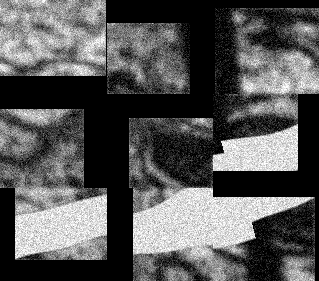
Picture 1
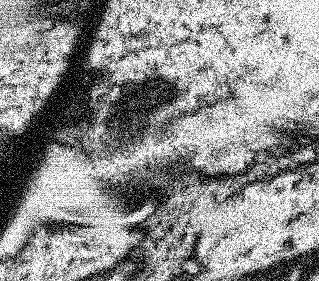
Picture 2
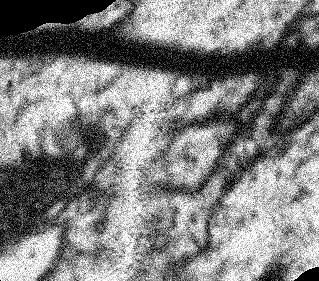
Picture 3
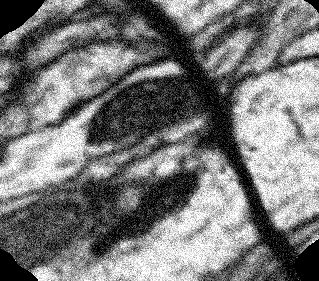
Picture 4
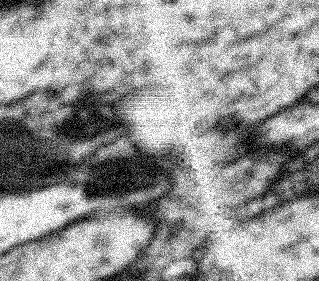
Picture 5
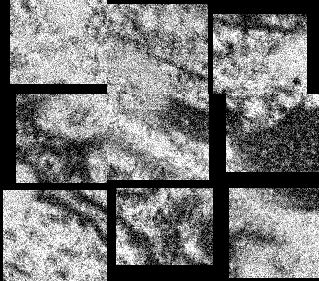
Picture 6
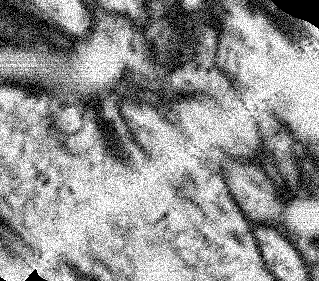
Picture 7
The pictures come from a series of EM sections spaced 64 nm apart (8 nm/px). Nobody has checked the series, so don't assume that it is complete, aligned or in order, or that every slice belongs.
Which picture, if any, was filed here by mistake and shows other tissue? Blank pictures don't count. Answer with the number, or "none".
none

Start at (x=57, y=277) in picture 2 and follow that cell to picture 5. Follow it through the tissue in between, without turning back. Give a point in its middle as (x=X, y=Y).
(x=104, y=246)

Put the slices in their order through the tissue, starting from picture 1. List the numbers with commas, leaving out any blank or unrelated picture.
1, 4, 2, 5, 6, 7, 3

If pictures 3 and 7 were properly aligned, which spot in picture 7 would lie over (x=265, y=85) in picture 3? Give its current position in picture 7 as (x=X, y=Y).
(x=268, y=182)

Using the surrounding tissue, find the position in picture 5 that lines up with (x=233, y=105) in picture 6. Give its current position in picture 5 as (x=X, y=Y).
(x=78, y=109)

